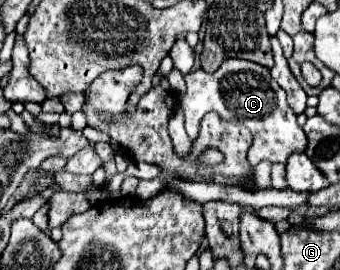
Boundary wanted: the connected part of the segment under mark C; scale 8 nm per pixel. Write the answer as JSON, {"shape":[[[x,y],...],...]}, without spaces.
{"shape":[[[230,58],[224,60],[216,72],[194,70],[184,76],[186,94],[180,100],[184,110],[184,124],[190,138],[198,136],[198,124],[204,114],[218,112],[224,120],[236,120],[252,132],[252,146],[248,150],[248,162],[256,166],[260,160],[270,160],[286,164],[292,152],[302,152],[306,148],[306,134],[296,122],[296,114],[286,102],[286,92],[272,80],[270,70],[262,64]]]}

